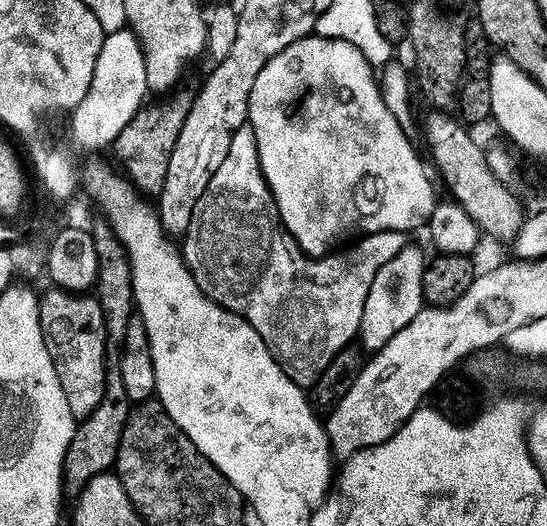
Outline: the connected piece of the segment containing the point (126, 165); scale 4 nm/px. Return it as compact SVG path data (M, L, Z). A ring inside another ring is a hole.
M173 92L164 99L169 101L164 101L161 105L148 103L141 107L134 119L130 119L126 127L122 127L122 131L110 146L111 152L116 152L116 157L120 160L119 168L123 176L127 177L141 194L159 195L164 189L166 170L170 167L170 155L174 155L182 123L186 123L186 115L192 106L193 94L180 92Z

